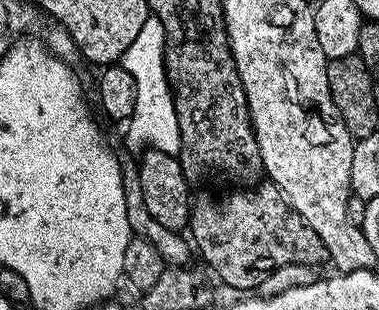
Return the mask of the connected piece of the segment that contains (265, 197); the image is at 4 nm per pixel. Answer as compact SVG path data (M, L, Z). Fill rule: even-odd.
M263 181L250 189L233 193L218 204L207 195L192 202L188 225L192 244L227 286L247 293L256 290L277 267L319 267L328 262L320 236L301 219L278 187Z

